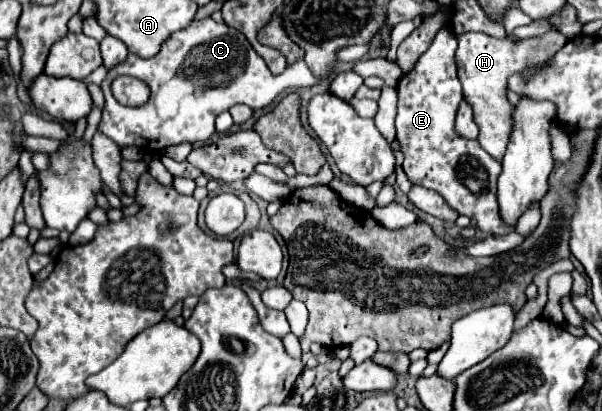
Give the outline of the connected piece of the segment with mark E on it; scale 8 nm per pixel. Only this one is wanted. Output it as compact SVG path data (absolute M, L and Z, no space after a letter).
M442 26L438 30L438 34L434 36L430 48L416 60L414 68L406 74L402 74L402 78L398 80L398 112L396 112L396 140L402 148L404 154L404 172L410 178L412 184L430 188L434 192L438 192L440 196L444 196L444 200L458 210L460 214L468 216L482 232L488 234L508 234L514 232L514 228L504 226L504 220L498 216L498 202L496 202L496 180L502 172L500 164L496 160L490 158L488 152L482 150L482 146L478 144L478 140L468 140L456 134L454 130L454 118L456 118L456 110L458 104L462 102L462 86L460 80L456 76L456 60L454 60L454 52L456 52L458 40L452 34L450 26Z

